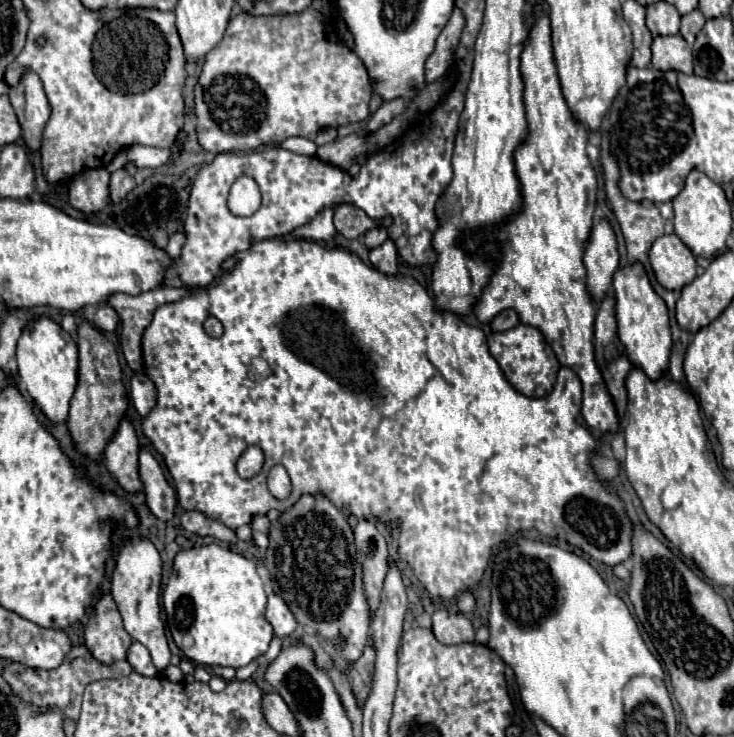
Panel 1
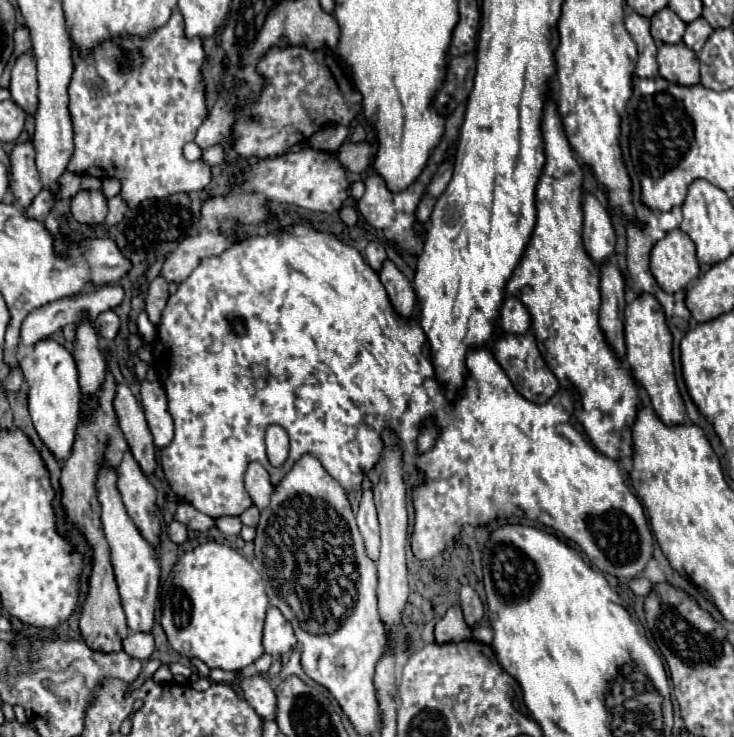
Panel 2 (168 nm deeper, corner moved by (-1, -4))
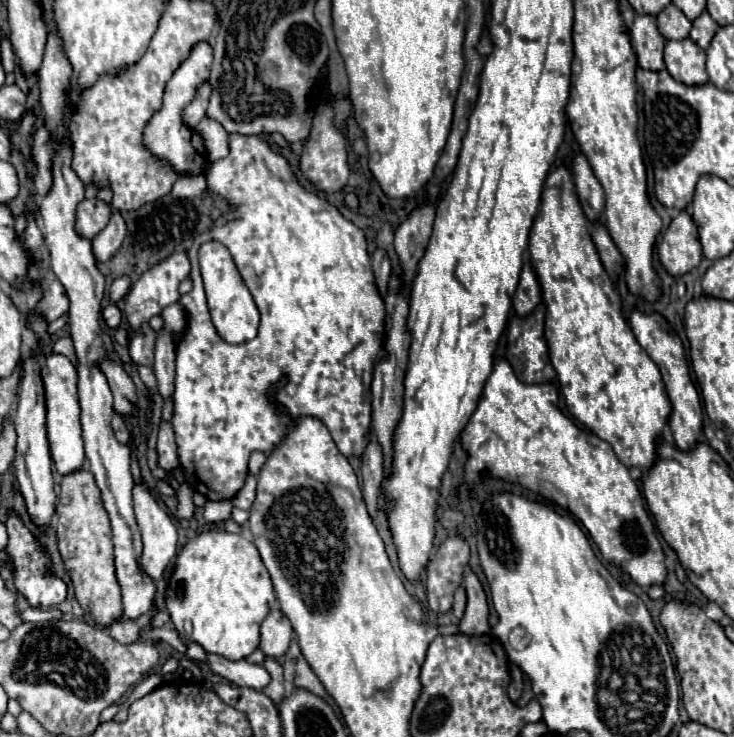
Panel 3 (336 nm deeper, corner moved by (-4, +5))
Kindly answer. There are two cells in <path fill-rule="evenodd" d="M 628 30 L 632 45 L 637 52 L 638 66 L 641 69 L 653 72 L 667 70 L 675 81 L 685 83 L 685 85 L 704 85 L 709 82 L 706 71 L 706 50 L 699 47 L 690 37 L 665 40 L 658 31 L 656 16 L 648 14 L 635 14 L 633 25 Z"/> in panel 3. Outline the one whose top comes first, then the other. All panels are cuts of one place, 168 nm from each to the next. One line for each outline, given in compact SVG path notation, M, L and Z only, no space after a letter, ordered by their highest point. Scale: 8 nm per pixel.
M635 14L633 25L628 30L637 52L638 66L653 72L666 70L664 62L666 40L658 31L656 16Z
M688 36L680 40L666 40L664 62L666 70L675 81L685 85L704 85L709 82L706 50Z

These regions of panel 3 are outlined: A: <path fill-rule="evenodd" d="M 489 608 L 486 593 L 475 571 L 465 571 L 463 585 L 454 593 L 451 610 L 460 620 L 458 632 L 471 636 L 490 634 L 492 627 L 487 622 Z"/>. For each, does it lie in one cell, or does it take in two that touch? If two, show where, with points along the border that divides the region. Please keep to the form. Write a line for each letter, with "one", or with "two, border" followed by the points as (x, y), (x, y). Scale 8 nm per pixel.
A: two, border (463, 585), (465, 608), (460, 619)

